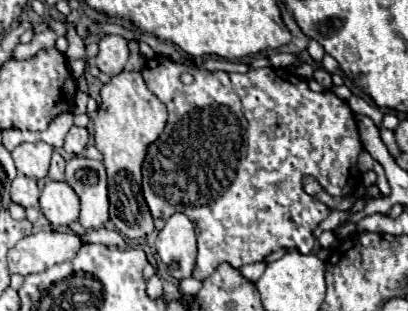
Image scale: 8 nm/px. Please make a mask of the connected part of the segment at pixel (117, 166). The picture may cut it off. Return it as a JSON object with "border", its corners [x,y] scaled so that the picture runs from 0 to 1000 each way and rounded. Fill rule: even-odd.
{"border":[[[294,232],[255,270],[245,309],[250,334],[230,379],[230,450],[265,553],[270,714],[309,765],[358,765],[377,746],[377,707],[348,630],[348,521],[363,469],[397,431],[412,367],[402,334],[363,289],[343,232]]]}

